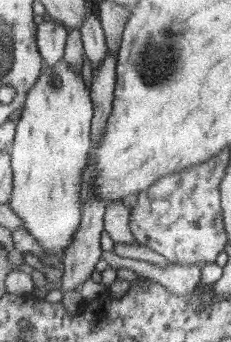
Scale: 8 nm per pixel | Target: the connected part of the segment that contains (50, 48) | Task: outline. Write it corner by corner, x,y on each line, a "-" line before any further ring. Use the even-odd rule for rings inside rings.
53,19
37,24
37,49
41,51
44,69
55,67
64,59
68,33
69,29
63,23

